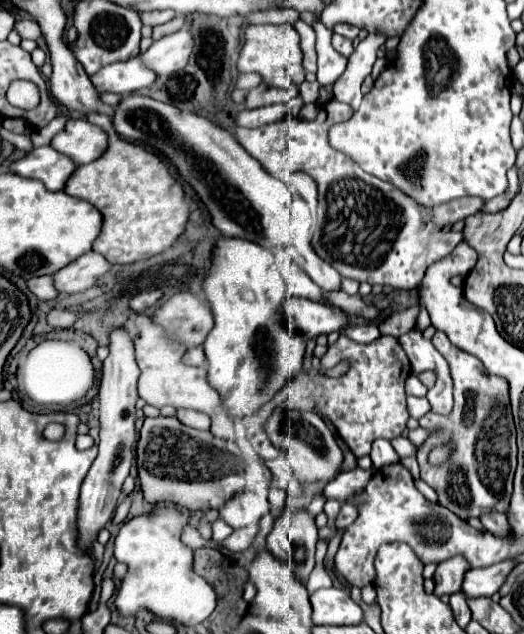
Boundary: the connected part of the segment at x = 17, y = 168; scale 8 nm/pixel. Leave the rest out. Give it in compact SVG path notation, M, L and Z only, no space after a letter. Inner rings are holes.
M53 146L35 148L31 154L11 164L11 172L25 178L41 180L47 190L65 190L75 170L77 164L69 156L53 150Z

